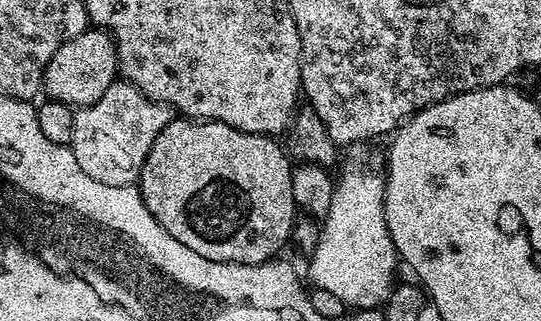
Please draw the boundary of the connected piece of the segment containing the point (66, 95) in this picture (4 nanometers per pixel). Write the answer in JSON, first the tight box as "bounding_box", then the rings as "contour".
{"bounding_box":[42,27,119,107],"contour":[[[88,27],[76,39],[64,43],[56,55],[46,64],[42,72],[42,89],[52,101],[59,101],[71,107],[81,107],[96,103],[104,91],[119,76],[118,52],[109,32],[97,27]]]}

